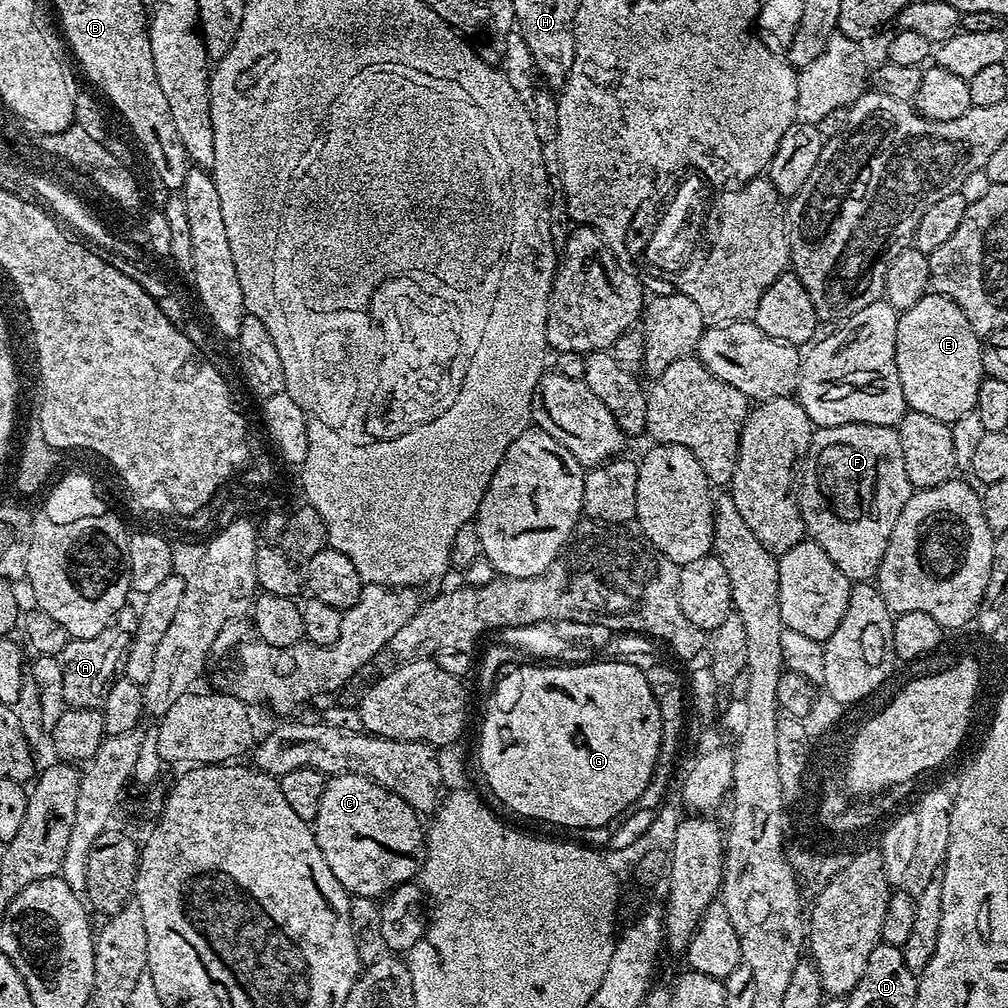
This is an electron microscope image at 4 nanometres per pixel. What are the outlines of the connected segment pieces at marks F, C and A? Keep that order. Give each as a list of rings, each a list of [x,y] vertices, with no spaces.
[[[847,424],[816,428],[808,443],[808,454],[802,461],[802,475],[798,480],[800,513],[805,533],[830,557],[830,562],[853,582],[868,582],[875,577],[894,522],[913,494],[910,478],[906,478],[906,462],[902,462],[902,442],[896,428],[873,424]]]
[[[343,772],[325,783],[314,831],[318,850],[341,886],[352,896],[380,898],[399,884],[417,879],[420,851],[426,844],[426,828],[420,820],[398,794],[357,772]]]
[[[121,611],[115,620],[108,623],[106,630],[102,630],[102,634],[94,634],[94,638],[70,638],[60,651],[58,659],[62,666],[62,694],[67,707],[93,707],[108,691],[108,685],[117,679],[136,629],[137,613],[128,611]]]

